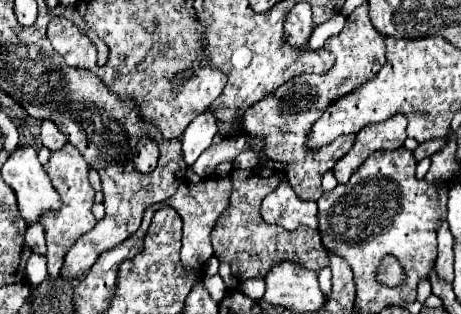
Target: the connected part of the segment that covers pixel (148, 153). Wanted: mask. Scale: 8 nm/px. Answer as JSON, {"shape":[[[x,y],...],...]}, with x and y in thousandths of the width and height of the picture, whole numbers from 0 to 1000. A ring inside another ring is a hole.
{"shape":[[[310,433],[302,446],[302,459],[297,459],[297,490],[289,503],[289,522],[306,548],[328,548],[336,535],[336,522],[341,522],[341,497],[345,497],[341,459],[332,459],[332,446]]]}

